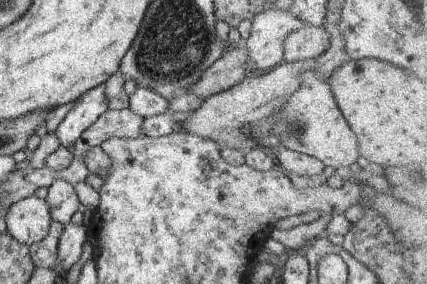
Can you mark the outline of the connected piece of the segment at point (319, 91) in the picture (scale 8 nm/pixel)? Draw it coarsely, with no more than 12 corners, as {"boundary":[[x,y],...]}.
{"boundary":[[308,70],[275,116],[280,147],[346,168],[361,155],[329,83]]}

